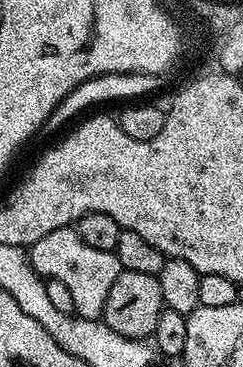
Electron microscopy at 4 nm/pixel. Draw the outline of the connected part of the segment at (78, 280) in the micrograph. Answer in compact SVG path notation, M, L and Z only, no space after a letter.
M74 227L53 230L53 234L45 234L29 249L33 270L42 276L44 281L56 280L66 285L73 294L75 312L85 320L99 320L105 310L106 300L113 282L123 272L123 267L114 252L96 250L81 238Z

